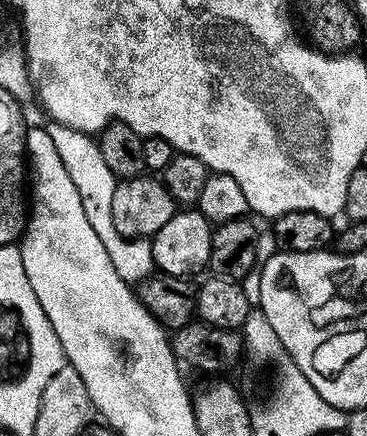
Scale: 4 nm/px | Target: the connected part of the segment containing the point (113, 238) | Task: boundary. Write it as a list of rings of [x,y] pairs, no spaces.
[[[55,122],[49,123],[47,130],[50,138],[54,138],[54,147],[58,150],[58,158],[62,158],[66,166],[66,174],[70,174],[70,179],[82,198],[82,210],[86,210],[86,218],[90,218],[94,234],[102,238],[102,246],[106,246],[106,254],[110,254],[120,277],[129,282],[139,282],[153,275],[151,243],[147,239],[128,240],[118,234],[118,230],[114,230],[114,214],[110,206],[114,203],[114,190],[118,181],[110,166],[106,166],[102,159],[99,143],[89,133],[79,132]]]

